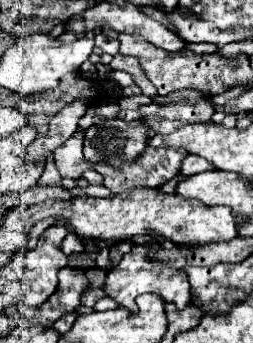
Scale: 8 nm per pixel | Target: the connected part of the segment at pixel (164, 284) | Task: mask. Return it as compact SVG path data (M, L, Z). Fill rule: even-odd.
M142 244L142 246L134 246L128 254L124 254L124 258L120 260L120 266L110 270L106 276L106 284L104 284L106 294L110 298L114 298L120 306L130 308L132 312L136 312L134 300L142 292L154 292L154 294L162 296L164 302L176 304L178 310L184 310L186 306L190 306L192 292L190 292L190 282L186 280L186 270L176 270L176 268L170 268L166 264L156 264L148 258L148 252L150 252L150 244ZM168 274L182 274L182 278L168 276Z

